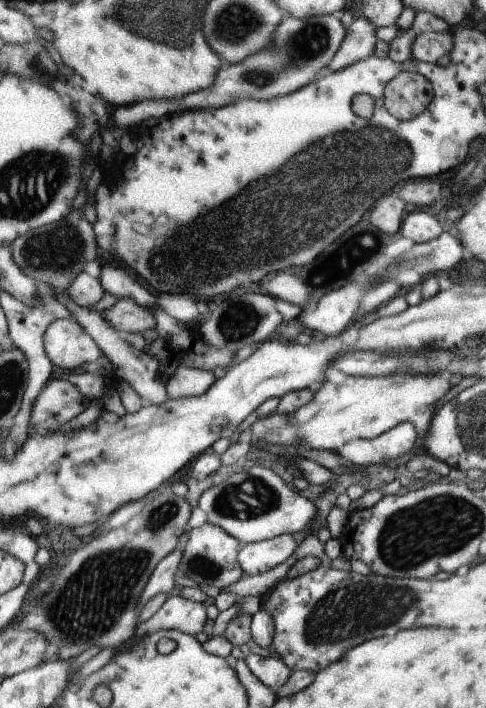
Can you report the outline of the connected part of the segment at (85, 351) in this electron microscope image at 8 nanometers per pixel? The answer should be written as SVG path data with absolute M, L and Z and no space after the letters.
M70 318L54 320L43 335L43 344L52 365L70 371L102 355L94 340Z

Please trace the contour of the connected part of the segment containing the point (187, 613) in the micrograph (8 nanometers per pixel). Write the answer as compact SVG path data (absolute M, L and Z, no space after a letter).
M170 594L164 605L149 620L140 623L135 631L138 637L156 633L161 629L175 629L189 636L203 630L207 608L201 603L184 599L180 594Z

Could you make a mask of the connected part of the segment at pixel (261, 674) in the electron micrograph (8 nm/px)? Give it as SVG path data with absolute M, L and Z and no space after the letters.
M250 654L245 662L249 670L259 679L266 687L276 689L282 687L292 674L281 660L276 660L271 656L258 656L258 654Z

